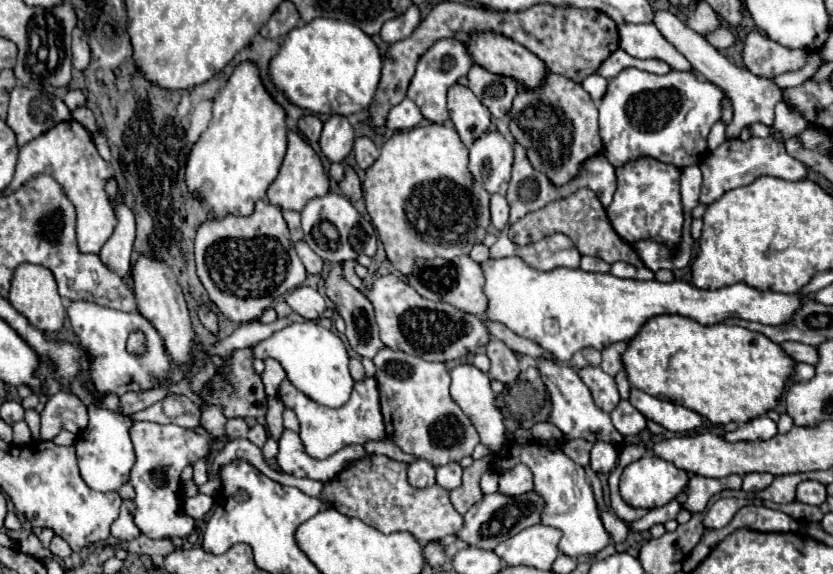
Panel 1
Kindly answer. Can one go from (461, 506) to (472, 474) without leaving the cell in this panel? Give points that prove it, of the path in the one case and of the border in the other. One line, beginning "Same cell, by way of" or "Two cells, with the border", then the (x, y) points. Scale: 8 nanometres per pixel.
Same cell, by way of (468, 491)

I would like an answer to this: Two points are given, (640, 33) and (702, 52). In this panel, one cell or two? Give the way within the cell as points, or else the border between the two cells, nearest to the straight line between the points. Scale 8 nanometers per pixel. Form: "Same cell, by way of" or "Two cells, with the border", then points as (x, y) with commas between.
Two cells, with the border (653, 23), (662, 32), (664, 38), (674, 44), (678, 52), (681, 52), (686, 57), (693, 70)

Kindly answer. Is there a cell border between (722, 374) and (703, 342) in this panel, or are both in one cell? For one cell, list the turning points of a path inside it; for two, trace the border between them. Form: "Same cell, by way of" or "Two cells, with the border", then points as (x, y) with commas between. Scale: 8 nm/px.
Same cell, by way of (721, 371), (698, 360)

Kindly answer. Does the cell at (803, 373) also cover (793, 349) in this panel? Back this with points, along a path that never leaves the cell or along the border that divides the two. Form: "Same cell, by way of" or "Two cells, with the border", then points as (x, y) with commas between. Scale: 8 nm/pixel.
Two cells, with the border (797, 363), (808, 363), (815, 365)

